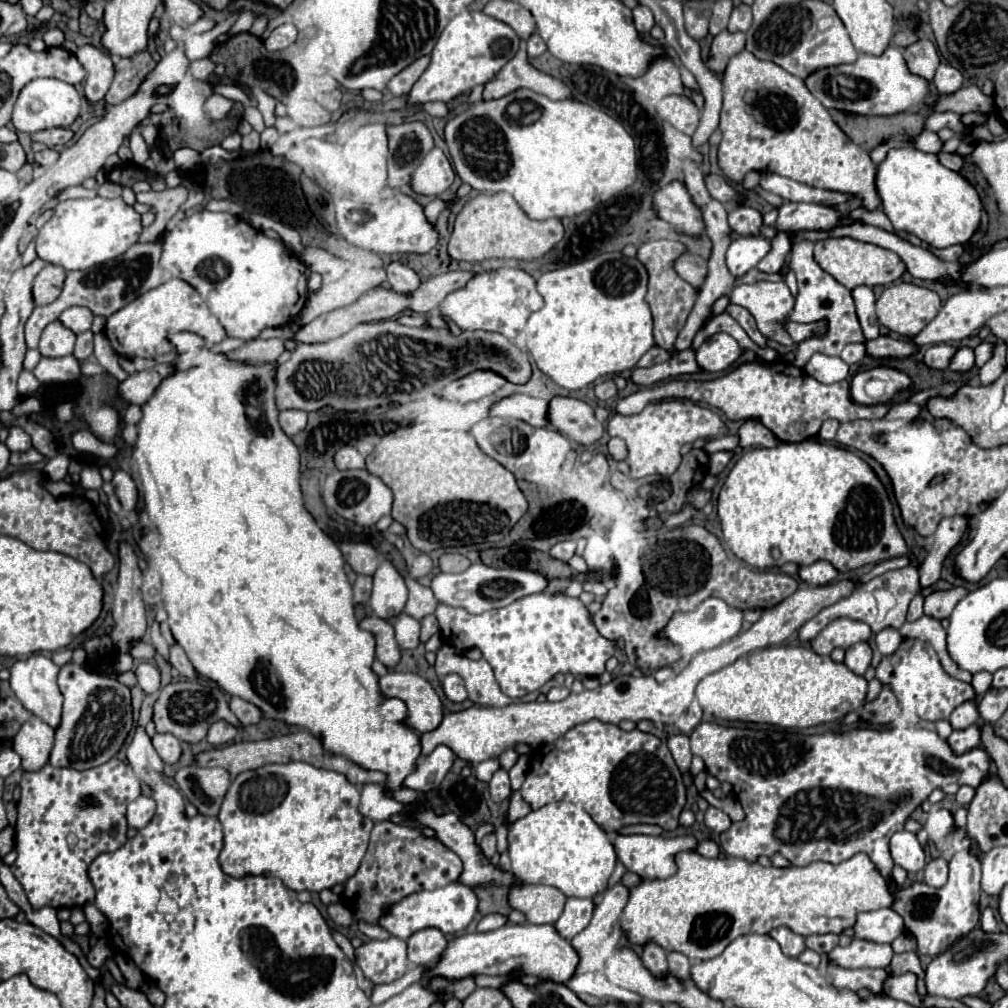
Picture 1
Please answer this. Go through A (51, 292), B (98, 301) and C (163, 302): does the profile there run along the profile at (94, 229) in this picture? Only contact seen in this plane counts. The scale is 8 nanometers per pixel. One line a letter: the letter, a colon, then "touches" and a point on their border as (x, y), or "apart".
A: touches (57, 265)
B: touches (103, 262)
C: apart

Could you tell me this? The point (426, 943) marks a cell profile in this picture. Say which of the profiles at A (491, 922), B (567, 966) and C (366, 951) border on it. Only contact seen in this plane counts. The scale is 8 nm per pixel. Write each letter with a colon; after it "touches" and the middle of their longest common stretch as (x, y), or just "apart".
A: apart
B: touches (440, 953)
C: touches (406, 952)

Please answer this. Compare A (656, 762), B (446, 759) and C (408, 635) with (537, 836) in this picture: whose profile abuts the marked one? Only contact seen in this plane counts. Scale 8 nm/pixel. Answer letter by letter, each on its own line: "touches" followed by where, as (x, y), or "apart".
A: touches (583, 809)
B: apart
C: apart

